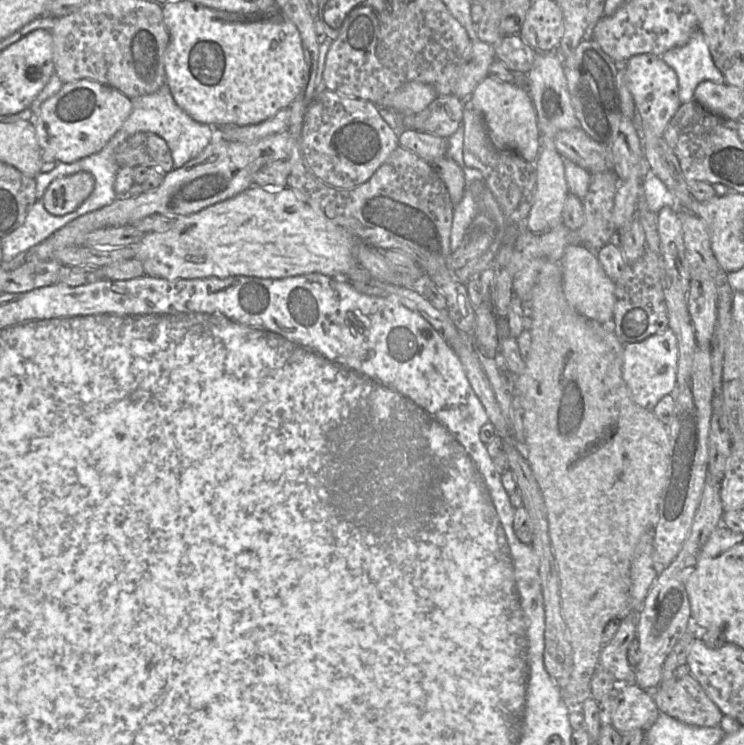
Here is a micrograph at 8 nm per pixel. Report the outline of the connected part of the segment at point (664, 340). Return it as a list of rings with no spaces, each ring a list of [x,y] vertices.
[[[670,328],[641,342],[625,344],[623,355],[623,380],[637,405],[653,411],[664,396],[674,394],[677,387],[679,350],[677,338]]]

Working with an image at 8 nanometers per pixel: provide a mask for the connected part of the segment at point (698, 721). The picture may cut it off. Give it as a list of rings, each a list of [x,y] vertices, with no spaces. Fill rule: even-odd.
[[[686,674],[680,679],[675,679],[672,682],[662,682],[657,689],[650,691],[653,695],[654,702],[656,703],[659,711],[670,717],[673,717],[685,724],[698,726],[698,727],[715,727],[720,724],[723,714],[715,703],[707,696],[698,681],[690,674]]]

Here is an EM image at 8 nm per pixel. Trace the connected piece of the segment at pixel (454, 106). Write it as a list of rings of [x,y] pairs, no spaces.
[[[437,95],[428,107],[414,116],[413,129],[448,139],[462,125],[463,102],[454,95]]]

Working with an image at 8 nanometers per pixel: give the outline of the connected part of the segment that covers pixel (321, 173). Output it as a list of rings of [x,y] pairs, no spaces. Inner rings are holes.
[[[320,88],[308,105],[302,124],[301,149],[312,173],[338,189],[354,189],[368,181],[399,146],[396,133],[371,101]]]

